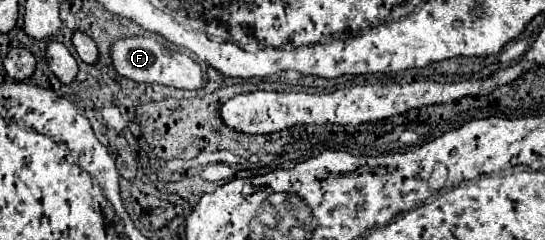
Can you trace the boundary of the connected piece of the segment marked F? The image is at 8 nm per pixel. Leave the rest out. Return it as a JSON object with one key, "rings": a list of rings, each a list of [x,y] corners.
{"rings":[[[138,35],[138,37],[116,39],[110,47],[110,59],[112,59],[112,67],[120,77],[126,77],[136,83],[158,83],[158,85],[190,89],[190,91],[206,85],[206,77],[202,75],[200,65],[192,57],[188,57],[182,51],[172,51],[152,37]]]}

